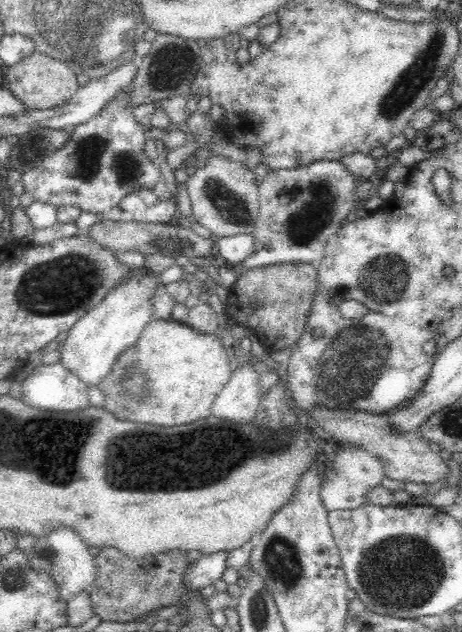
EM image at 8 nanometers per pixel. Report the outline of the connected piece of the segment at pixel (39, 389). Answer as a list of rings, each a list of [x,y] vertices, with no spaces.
[[[60,362],[37,365],[32,374],[24,379],[21,384],[23,394],[21,400],[37,409],[70,412],[79,411],[90,406],[90,401],[87,399],[89,386]]]

